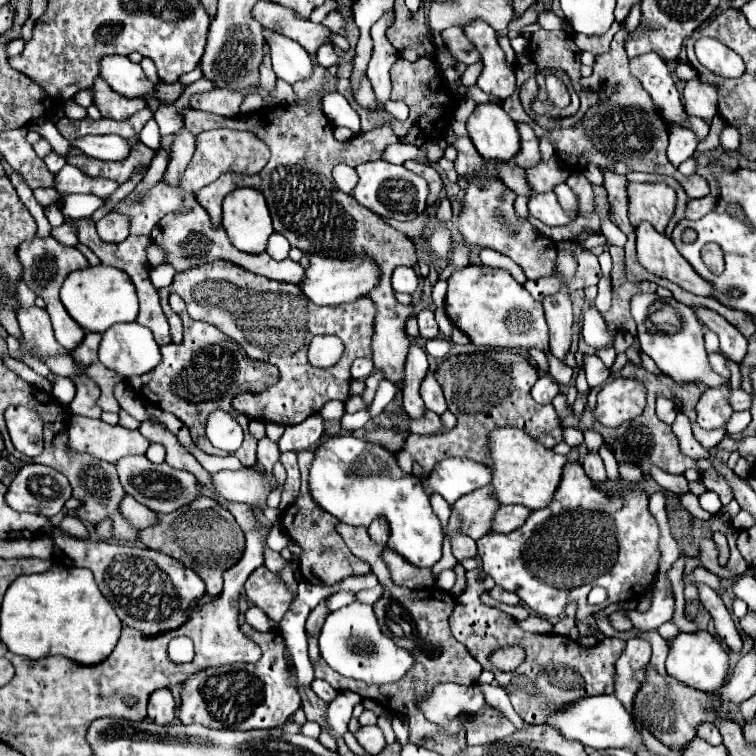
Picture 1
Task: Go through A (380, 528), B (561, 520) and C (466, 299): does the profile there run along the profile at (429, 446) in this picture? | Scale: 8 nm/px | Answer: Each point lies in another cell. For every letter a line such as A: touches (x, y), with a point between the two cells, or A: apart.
A: apart
B: apart
C: touches (502, 350)

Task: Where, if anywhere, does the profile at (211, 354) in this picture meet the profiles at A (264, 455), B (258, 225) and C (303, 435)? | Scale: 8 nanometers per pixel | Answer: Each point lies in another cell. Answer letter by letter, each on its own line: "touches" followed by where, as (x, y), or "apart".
A: touches (256, 451)
B: apart
C: apart

